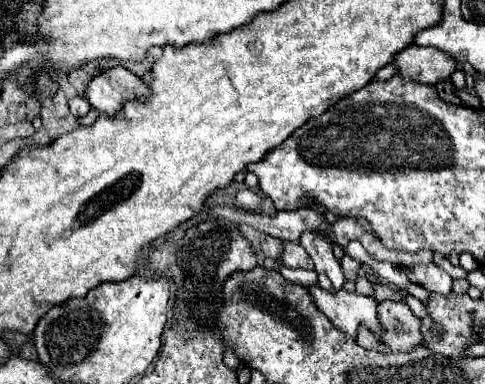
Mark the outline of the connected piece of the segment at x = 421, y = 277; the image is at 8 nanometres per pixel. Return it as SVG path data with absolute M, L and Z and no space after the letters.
M433 262L409 266L405 268L405 274L413 284L419 284L429 292L439 292L439 294L451 292L451 282L453 282L451 276L443 268L435 266Z

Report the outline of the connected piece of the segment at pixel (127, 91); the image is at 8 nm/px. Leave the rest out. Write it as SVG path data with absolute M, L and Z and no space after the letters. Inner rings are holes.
M115 66L107 72L97 74L87 84L85 98L93 108L97 108L101 114L113 116L121 110L123 102L133 98L147 98L149 88L127 68Z

